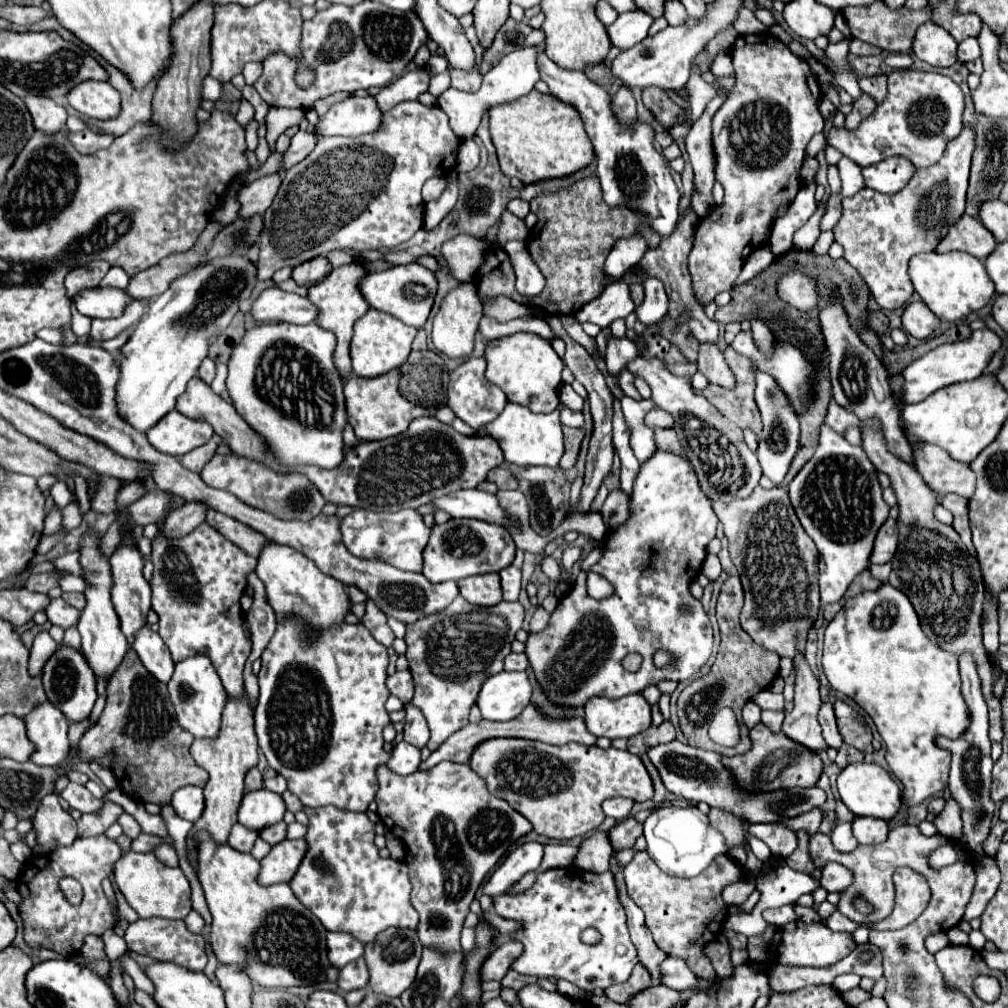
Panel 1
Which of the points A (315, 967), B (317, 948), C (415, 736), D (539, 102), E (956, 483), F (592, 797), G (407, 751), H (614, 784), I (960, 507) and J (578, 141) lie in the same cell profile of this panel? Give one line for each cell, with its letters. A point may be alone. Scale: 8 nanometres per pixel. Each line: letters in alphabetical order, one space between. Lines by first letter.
A B
C
D J
E
F H
G
I

